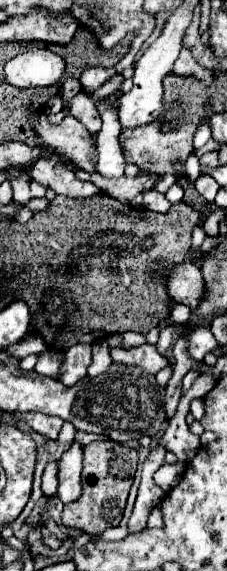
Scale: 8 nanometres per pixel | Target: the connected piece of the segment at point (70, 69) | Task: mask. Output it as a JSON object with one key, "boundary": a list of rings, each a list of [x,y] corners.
{"boundary":[[[78,26],[76,34],[68,46],[52,46],[52,44],[46,43],[41,43],[40,46],[46,47],[54,54],[64,58],[64,62],[66,62],[64,76],[68,76],[68,78],[78,78],[82,74],[84,66],[116,66],[128,50],[118,44],[108,52],[100,52],[96,48],[94,36],[84,26]]]}

